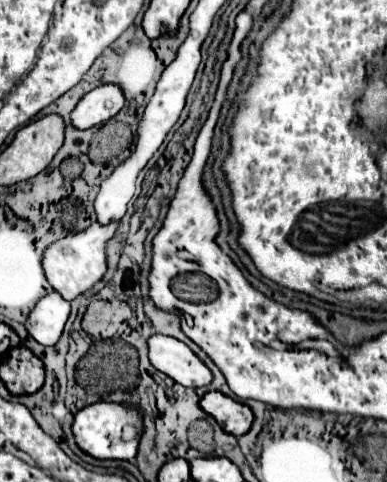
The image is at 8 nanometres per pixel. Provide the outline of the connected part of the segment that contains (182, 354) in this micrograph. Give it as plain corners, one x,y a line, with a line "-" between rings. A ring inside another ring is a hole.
168,335
148,339
150,363
184,387
204,387
212,383
212,371
182,341

